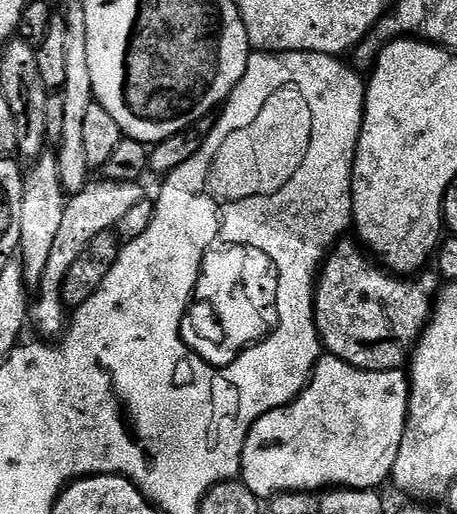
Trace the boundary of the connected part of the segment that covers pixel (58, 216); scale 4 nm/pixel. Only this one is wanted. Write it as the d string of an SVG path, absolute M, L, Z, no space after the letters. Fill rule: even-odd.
M55 152L41 153L33 165L36 166L24 173L22 211L18 214L18 227L20 228L18 260L23 265L23 279L30 291L40 288L42 274L46 271L46 262L50 260L50 250L54 247L54 238L58 236L66 204L66 194L61 187Z

